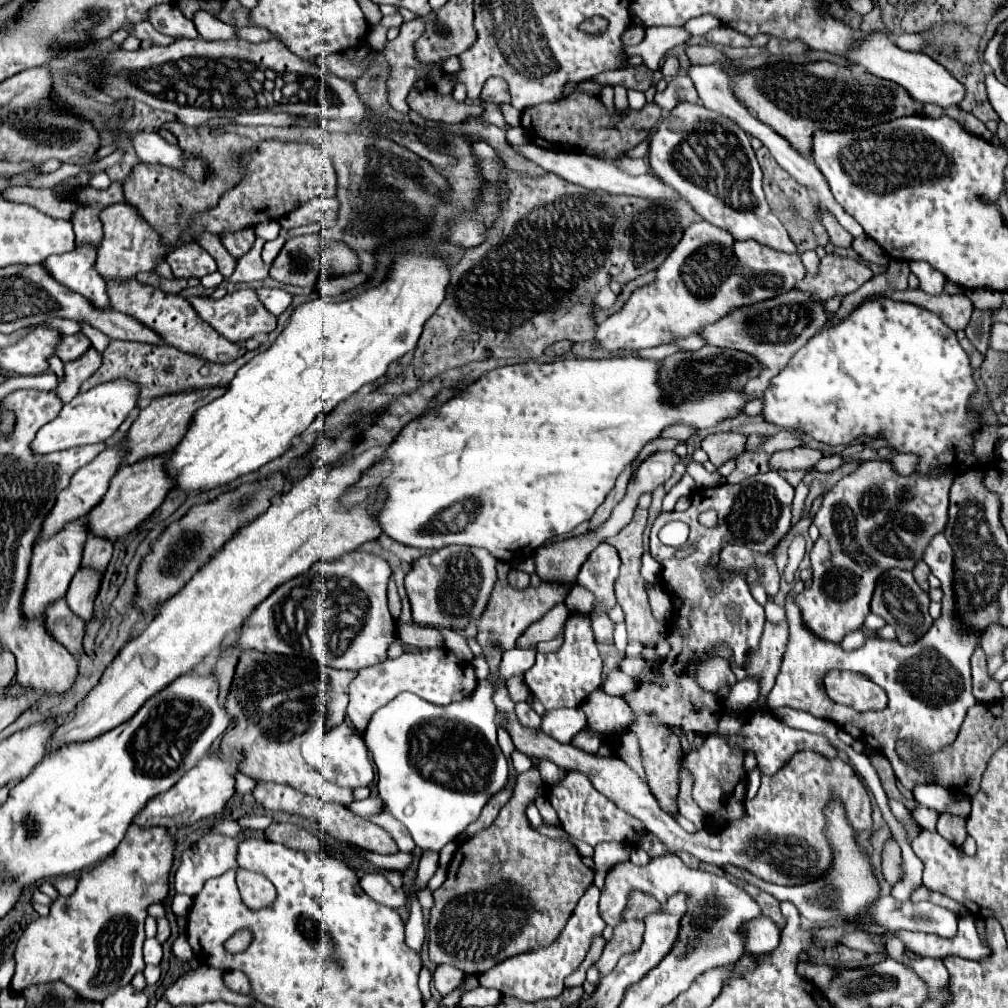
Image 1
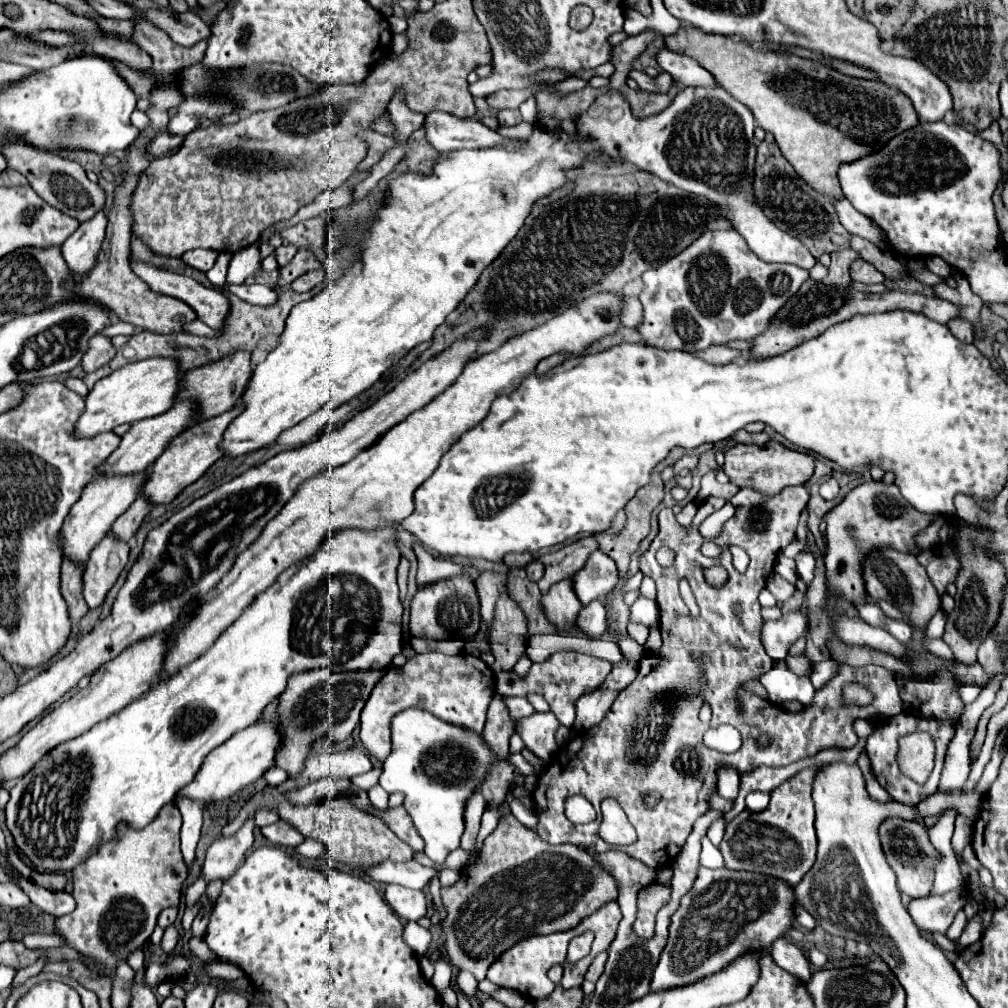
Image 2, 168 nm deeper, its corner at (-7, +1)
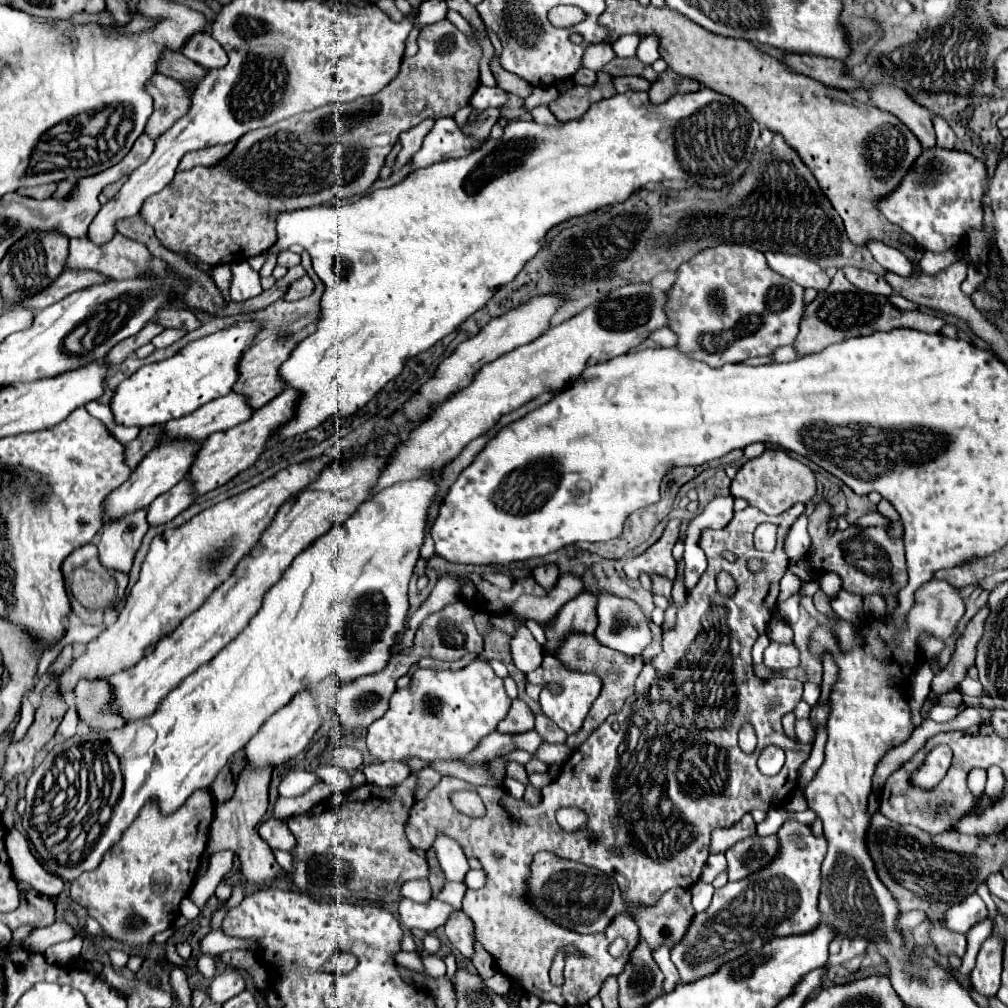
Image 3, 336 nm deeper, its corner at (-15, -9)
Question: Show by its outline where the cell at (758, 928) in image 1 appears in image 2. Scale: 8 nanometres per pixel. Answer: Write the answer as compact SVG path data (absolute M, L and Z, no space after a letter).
M786 938L776 940L776 944L772 944L772 958L774 962L784 968L786 972L794 974L796 978L800 978L802 982L808 982L812 974L810 974L810 964L808 964L807 956L802 954L802 950L794 944L790 944Z

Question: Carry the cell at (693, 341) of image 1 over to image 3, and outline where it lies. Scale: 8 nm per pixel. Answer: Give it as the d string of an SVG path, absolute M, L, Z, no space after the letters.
M784 346L784 348L778 348L774 354L770 354L770 358L772 358L772 362L790 362L798 356L796 356L796 350L792 346Z

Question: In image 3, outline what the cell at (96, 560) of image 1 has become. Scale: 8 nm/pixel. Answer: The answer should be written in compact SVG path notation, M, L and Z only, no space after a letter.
M188 480L178 482L172 490L164 492L148 506L148 524L150 526L166 524L174 516L178 516L182 510L186 510L192 504L192 500L194 500L192 484Z

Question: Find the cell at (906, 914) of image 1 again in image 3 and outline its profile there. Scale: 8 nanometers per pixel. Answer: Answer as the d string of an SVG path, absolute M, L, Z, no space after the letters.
M970 894L968 898L964 898L962 902L950 906L942 918L940 918L940 924L946 928L946 930L952 930L952 932L962 932L966 934L970 930L970 926L982 918L988 916L988 908L986 904L982 902L982 898L978 894Z

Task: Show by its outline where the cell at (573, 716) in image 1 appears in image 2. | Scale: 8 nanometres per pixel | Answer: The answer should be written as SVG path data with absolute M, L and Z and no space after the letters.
M534 712L532 716L518 720L514 724L514 732L524 740L528 750L532 750L542 762L548 764L558 748L554 740L556 726L560 726L560 722L556 720L556 716L552 716L552 712Z

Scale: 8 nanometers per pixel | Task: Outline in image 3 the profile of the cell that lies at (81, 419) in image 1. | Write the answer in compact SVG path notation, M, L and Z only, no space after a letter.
M238 322L228 330L190 342L168 360L142 366L116 388L110 400L114 422L138 428L166 424L168 420L188 416L206 402L232 392L232 384L238 374L236 364L242 352L258 338L258 332L258 322Z

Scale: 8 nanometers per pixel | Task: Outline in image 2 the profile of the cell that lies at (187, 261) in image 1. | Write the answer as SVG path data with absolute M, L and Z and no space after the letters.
M198 248L198 250L186 252L186 254L182 256L182 260L184 260L186 264L190 264L192 268L196 268L196 270L208 272L208 270L214 266L216 256L218 256L218 254L216 254L214 250L202 250L202 248Z

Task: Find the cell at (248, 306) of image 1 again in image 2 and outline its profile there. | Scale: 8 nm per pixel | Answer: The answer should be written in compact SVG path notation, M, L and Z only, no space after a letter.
M130 260L130 266L132 272L140 280L144 280L154 292L186 302L204 324L208 324L210 328L220 328L220 320L224 320L224 310L228 310L228 300L222 292L204 288L188 276L172 274L142 260Z

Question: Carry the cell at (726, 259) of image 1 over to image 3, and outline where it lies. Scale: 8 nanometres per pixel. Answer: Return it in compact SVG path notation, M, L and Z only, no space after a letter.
M720 244L702 250L696 258L678 268L676 282L666 292L664 312L668 316L668 328L678 336L676 346L682 354L718 368L752 356L768 356L776 348L792 344L804 312L804 288L770 270L762 252L744 244Z

